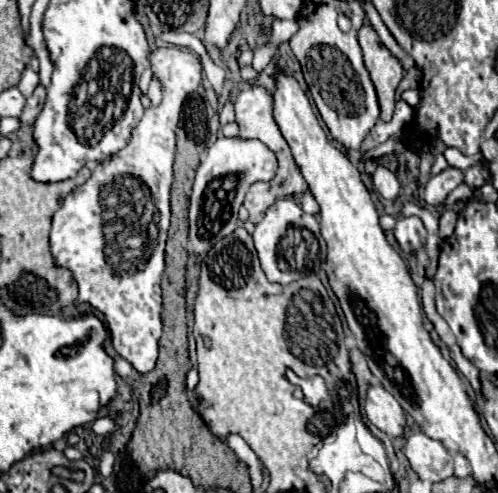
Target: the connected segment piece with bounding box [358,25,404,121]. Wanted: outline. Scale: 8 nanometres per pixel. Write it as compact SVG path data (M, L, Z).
M364 25L358 31L358 43L364 53L364 63L370 71L372 83L378 93L380 103L380 119L390 121L394 113L394 95L396 87L404 77L402 63L390 53L390 49L380 41L378 33L372 25Z

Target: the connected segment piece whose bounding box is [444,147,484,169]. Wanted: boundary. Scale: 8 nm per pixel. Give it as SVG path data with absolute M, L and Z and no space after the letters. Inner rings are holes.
M446 149L444 151L444 157L448 159L448 165L452 165L452 167L460 167L460 169L468 169L468 167L472 167L472 165L478 165L478 163L482 163L482 153L478 151L476 155L472 155L472 157L466 157L466 155L462 155L460 151L456 151L456 149Z

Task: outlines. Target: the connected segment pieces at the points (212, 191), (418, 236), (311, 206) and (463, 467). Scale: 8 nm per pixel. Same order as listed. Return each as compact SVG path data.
M220 137L210 149L196 171L196 181L190 197L190 235L188 247L194 255L204 255L220 239L234 233L238 227L238 209L244 201L244 193L256 181L268 181L276 173L276 157L264 143L252 139L228 139Z
M400 217L394 227L394 235L404 253L420 249L426 241L426 229L418 217Z
M306 191L306 193L300 195L300 205L302 205L302 209L306 213L312 213L312 215L318 213L318 203L316 203L316 199L314 199L314 195L310 191Z
M462 453L454 455L454 475L456 477L468 477L472 473L472 467L468 463L468 459Z

